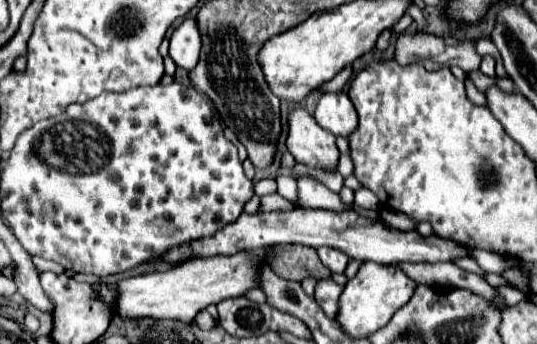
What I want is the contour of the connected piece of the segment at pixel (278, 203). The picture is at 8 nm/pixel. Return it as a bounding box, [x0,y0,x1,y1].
[259,193,293,211]

